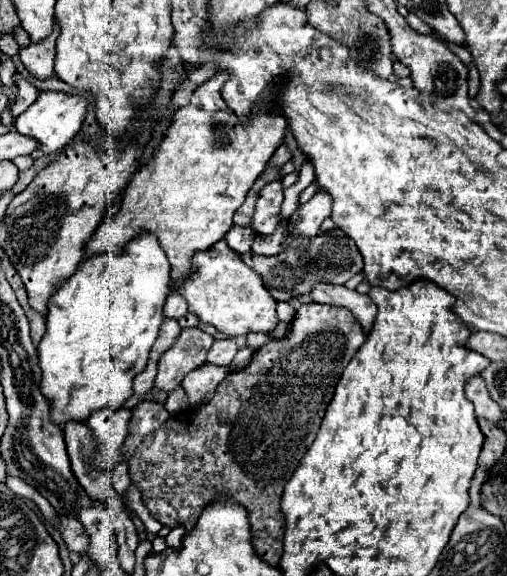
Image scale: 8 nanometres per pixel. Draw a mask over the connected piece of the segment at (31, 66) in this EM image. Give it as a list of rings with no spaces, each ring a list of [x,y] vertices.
[[[54,26],[54,32],[38,42],[30,44],[28,48],[20,50],[20,60],[24,68],[38,80],[46,80],[54,74],[54,56],[56,56],[56,38],[58,38],[58,26]]]

